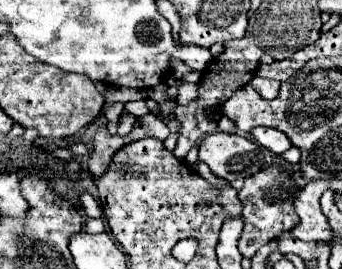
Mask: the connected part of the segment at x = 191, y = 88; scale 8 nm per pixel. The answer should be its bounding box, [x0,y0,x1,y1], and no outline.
[178,82,198,104]

